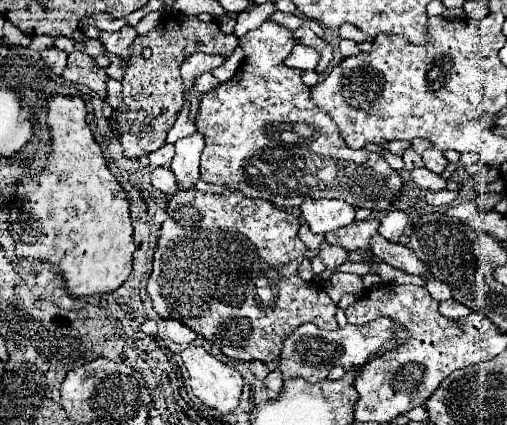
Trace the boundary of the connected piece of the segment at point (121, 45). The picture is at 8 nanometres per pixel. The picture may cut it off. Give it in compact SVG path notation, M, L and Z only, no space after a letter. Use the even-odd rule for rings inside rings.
M126 24L118 32L100 32L98 40L102 42L102 46L108 52L112 52L112 54L128 60L128 48L130 48L130 44L134 42L136 36L138 36L136 28L130 26L130 24Z

